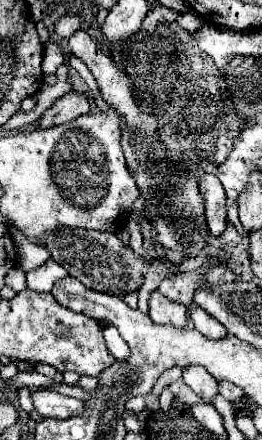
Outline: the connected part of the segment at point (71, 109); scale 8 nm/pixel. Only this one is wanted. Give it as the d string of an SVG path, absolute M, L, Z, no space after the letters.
M66 93L64 97L60 97L40 119L38 129L42 127L52 127L52 125L64 125L68 121L74 121L80 115L86 115L90 111L90 103L86 95L80 93Z

